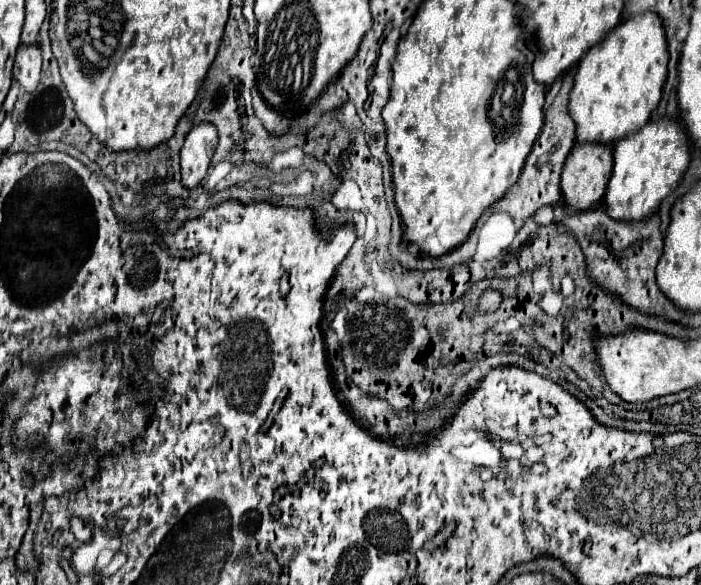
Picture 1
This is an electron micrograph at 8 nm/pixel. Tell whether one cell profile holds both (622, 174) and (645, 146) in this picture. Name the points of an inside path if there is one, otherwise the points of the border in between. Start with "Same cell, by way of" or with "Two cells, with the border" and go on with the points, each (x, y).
Same cell, by way of (622, 169), (640, 157)

